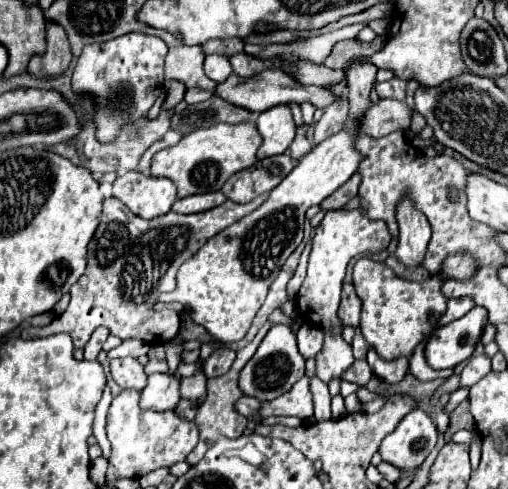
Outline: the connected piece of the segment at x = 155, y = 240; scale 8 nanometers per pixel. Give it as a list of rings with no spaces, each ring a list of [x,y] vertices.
[[[264,196],[248,204],[224,202],[206,212],[182,216],[176,212],[168,212],[164,216],[144,220],[134,216],[118,198],[106,198],[102,208],[100,226],[94,232],[94,238],[88,244],[88,266],[82,278],[70,288],[70,306],[64,314],[54,318],[48,326],[36,328],[28,326],[22,330],[22,338],[40,338],[58,332],[70,334],[74,348],[84,348],[90,334],[98,326],[106,326],[110,334],[130,340],[138,338],[146,344],[166,344],[176,338],[180,316],[172,310],[158,312],[154,306],[158,304],[158,296],[162,292],[170,292],[176,286],[178,268],[194,256],[200,246],[206,244],[208,238],[216,236],[224,228],[232,226],[252,210],[256,210]]]

